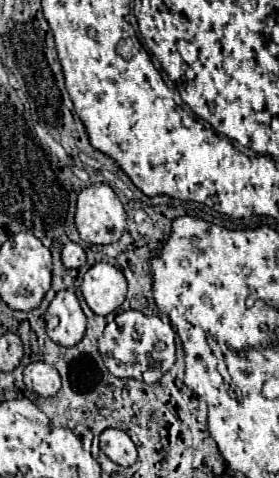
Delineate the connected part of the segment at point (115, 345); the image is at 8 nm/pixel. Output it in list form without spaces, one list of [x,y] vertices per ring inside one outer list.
[[[121,311],[107,323],[99,337],[99,353],[115,377],[133,377],[145,383],[155,383],[175,363],[175,331],[155,315],[147,317],[141,315],[141,311]]]

